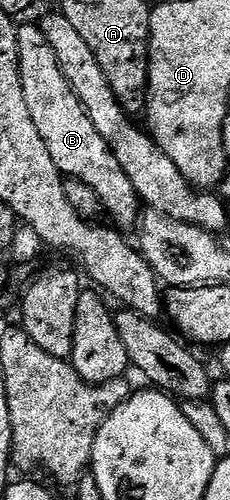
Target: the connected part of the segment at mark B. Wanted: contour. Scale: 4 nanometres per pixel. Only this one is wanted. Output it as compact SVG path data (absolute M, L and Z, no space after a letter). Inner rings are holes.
M22 23L17 29L17 45L23 99L27 102L27 110L31 110L31 122L35 122L39 138L43 138L43 146L47 146L51 154L51 162L55 162L62 177L81 180L91 186L91 190L99 194L102 209L107 216L109 212L110 218L114 220L110 221L118 229L132 229L138 223L142 202L135 186L131 186L131 178L123 174L119 158L111 154L107 142L99 130L95 130L91 118L87 118L87 110L83 110L75 90L71 90L59 66L59 58L55 58L55 50L51 50L51 42L47 42L43 30L36 23Z

